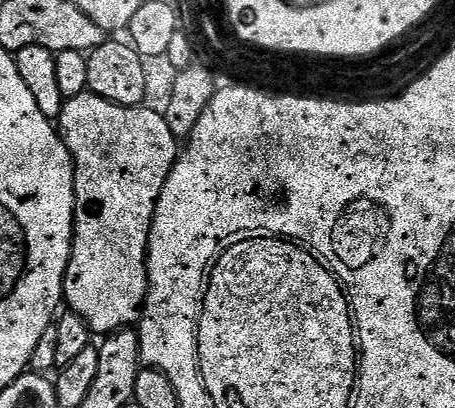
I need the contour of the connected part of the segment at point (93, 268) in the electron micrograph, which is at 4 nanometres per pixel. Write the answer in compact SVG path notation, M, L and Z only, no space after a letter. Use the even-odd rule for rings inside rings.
M88 91L82 92L79 96L64 99L57 127L60 136L67 141L67 148L71 151L72 158L75 159L75 235L71 238L71 261L63 283L63 299L66 307L77 313L91 327L92 333L122 332L138 325L139 318L143 315L143 305L147 303L147 239L151 233L151 224L157 219L161 190L167 187L169 174L173 170L176 160L179 159L181 144L173 134L173 130L169 130L169 122L163 117L163 114L154 113L153 110L142 106L126 108Z

